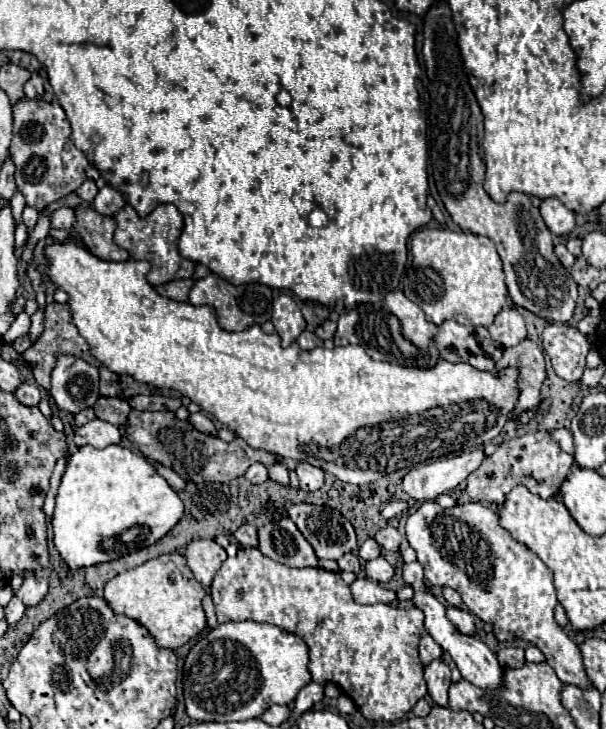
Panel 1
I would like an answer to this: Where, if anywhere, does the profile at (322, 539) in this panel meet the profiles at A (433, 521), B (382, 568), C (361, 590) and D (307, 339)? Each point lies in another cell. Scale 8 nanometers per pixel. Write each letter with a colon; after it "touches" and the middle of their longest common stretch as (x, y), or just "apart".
A: apart
B: apart
C: apart
D: apart

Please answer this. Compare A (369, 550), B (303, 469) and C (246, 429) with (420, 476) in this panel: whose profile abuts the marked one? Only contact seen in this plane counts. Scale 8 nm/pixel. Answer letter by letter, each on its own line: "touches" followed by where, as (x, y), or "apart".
A: apart
B: apart
C: touches (423, 463)

